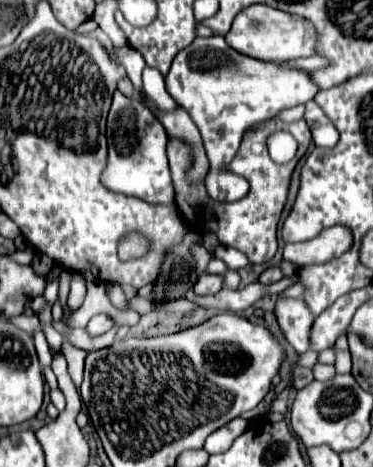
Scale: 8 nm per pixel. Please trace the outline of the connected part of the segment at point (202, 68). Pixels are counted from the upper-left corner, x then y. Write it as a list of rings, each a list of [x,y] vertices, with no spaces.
[[[197,37],[189,47],[179,51],[171,63],[165,83],[169,95],[181,107],[189,109],[189,115],[199,125],[207,159],[211,163],[207,189],[213,199],[225,203],[237,201],[249,191],[249,183],[245,179],[225,173],[225,165],[235,157],[245,129],[275,117],[283,109],[305,105],[319,93],[317,83],[307,71],[247,57],[231,49],[223,37]]]

